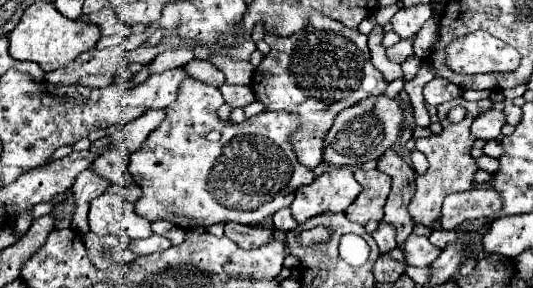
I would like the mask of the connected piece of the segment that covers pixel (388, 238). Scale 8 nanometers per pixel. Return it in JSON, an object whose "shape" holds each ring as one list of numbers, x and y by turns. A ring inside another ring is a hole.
{"shape":[[380,221,380,227,372,233,372,237,374,237,376,245,378,245,380,255,390,253,392,249,398,247,398,245,396,245,396,239,394,239,394,227,388,225,388,223,384,223,384,221]]}

